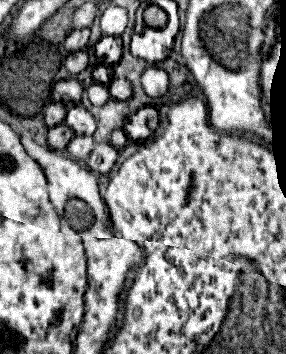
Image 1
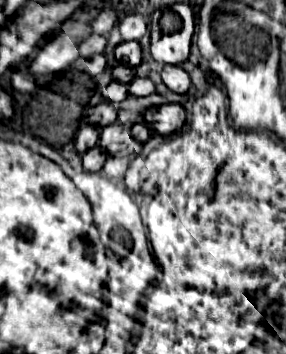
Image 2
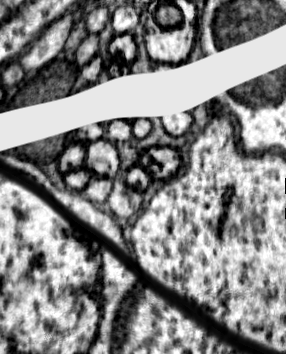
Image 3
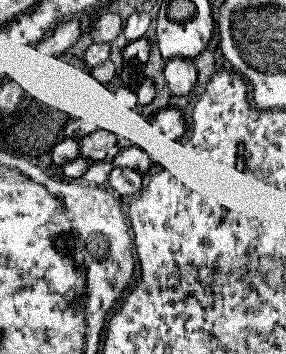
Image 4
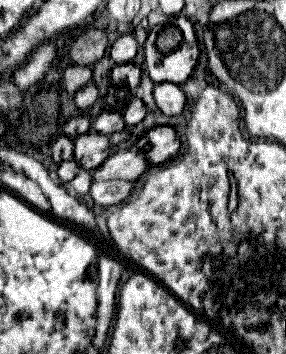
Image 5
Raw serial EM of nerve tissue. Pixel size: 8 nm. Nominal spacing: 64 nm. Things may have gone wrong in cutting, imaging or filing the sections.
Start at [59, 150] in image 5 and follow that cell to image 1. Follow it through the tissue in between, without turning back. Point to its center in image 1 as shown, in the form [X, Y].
[55, 114]

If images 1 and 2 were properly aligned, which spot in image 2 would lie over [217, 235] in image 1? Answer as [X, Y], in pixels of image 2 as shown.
[237, 232]

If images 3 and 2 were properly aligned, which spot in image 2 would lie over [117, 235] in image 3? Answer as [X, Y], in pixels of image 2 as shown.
[134, 215]

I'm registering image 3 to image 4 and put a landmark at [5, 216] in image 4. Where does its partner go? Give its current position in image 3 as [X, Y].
[21, 194]

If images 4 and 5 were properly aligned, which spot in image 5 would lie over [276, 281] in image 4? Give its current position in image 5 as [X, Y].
[273, 277]

